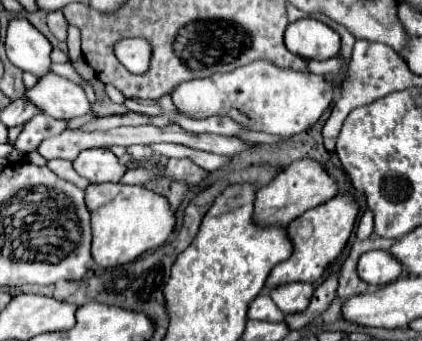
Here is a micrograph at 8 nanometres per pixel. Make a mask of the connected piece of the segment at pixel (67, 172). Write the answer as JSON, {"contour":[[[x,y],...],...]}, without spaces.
{"contour":[[[51,160],[51,162],[47,162],[47,166],[49,166],[57,176],[61,176],[63,180],[69,180],[71,184],[75,184],[75,186],[81,188],[81,190],[85,190],[85,188],[89,186],[89,182],[87,182],[83,176],[75,174],[73,164],[67,162],[67,160]]]}

